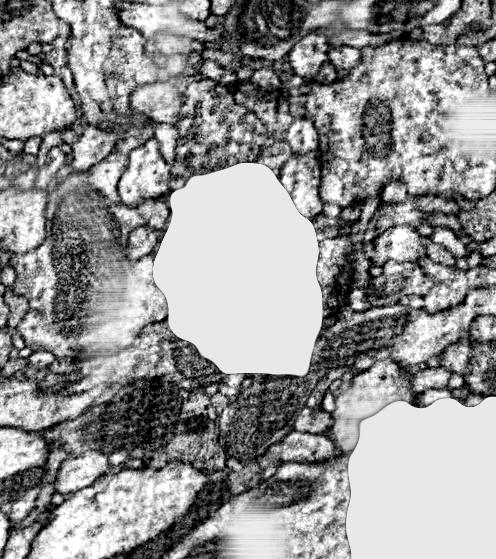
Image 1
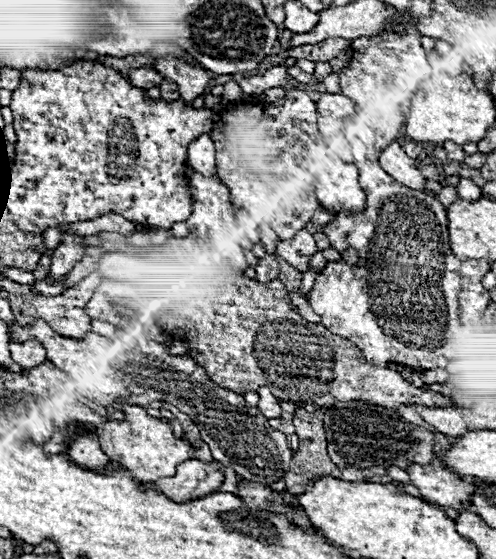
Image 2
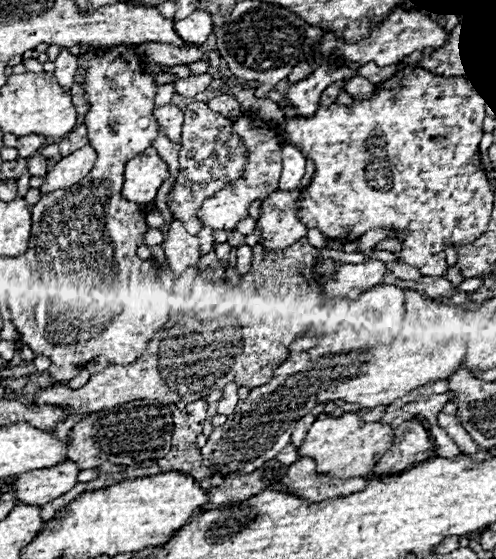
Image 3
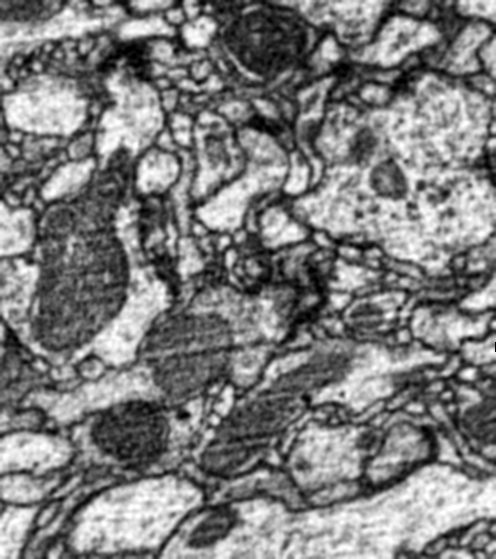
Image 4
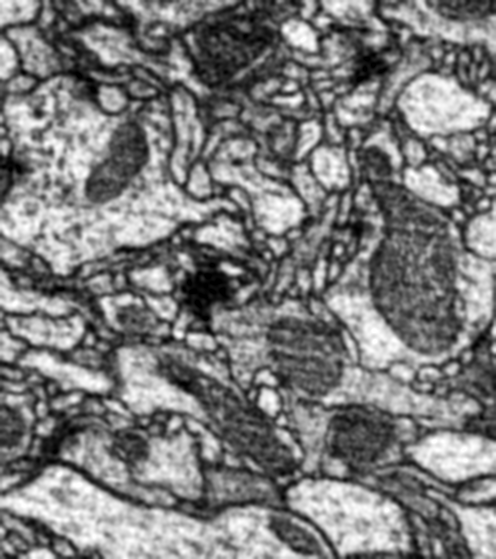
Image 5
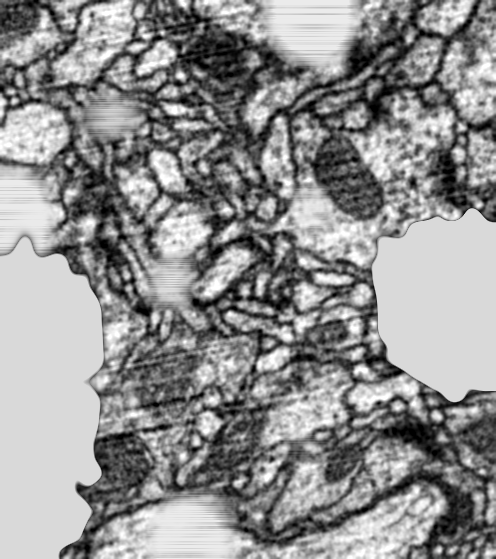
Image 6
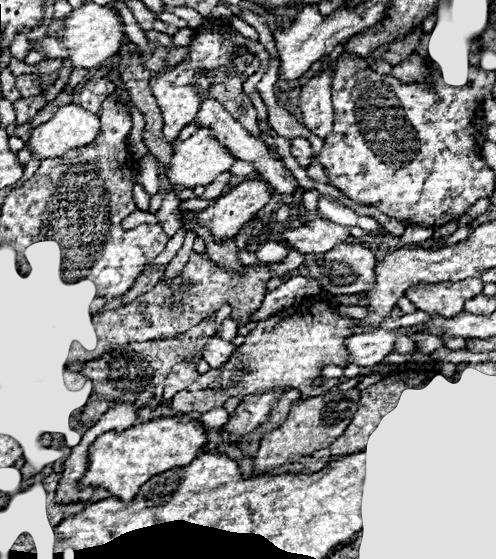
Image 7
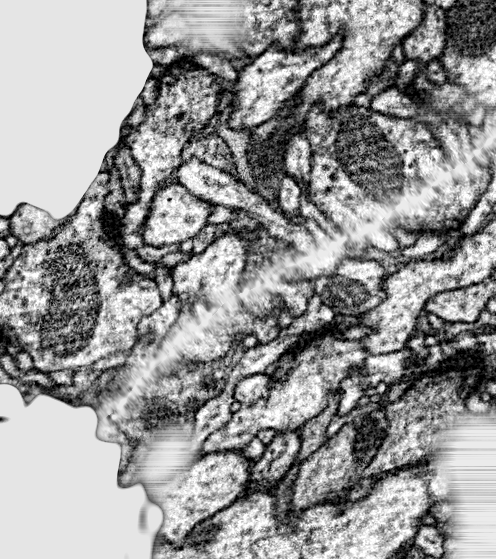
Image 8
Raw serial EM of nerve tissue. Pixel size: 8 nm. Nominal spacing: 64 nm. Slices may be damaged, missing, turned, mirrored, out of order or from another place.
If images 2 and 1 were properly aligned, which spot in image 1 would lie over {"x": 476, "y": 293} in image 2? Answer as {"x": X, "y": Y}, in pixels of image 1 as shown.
{"x": 19, "y": 287}

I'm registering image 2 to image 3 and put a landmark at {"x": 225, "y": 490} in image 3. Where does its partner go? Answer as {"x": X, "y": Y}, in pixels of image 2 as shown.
{"x": 269, "y": 496}

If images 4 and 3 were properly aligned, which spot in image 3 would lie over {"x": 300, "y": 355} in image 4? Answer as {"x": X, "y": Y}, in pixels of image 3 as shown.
{"x": 307, "y": 354}

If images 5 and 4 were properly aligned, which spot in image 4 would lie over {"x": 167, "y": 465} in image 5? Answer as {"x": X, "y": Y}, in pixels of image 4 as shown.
{"x": 328, "y": 465}

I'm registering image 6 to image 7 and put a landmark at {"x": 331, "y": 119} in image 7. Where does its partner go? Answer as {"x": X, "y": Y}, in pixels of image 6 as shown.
{"x": 295, "y": 182}

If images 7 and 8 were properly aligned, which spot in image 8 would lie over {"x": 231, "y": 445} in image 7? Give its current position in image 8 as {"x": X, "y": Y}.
{"x": 271, "y": 477}

